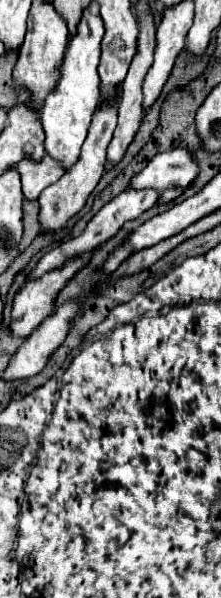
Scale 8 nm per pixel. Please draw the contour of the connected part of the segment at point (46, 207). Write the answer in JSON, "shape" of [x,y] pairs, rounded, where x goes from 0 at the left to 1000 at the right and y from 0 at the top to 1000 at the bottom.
{"shape":[[[534,142],[516,162],[452,169],[443,182],[425,186],[425,199],[416,199],[416,209],[398,216],[398,229],[371,242],[371,256],[362,256],[353,269],[253,306],[235,306],[226,313],[208,313],[181,323],[181,376],[190,376],[199,386],[271,383],[317,363],[335,363],[380,346],[398,326],[443,309],[443,303],[471,289],[471,279],[480,279],[480,246],[489,246],[489,239],[507,232],[507,222],[516,222],[516,212],[525,212],[543,156],[552,156],[552,145]]]}

